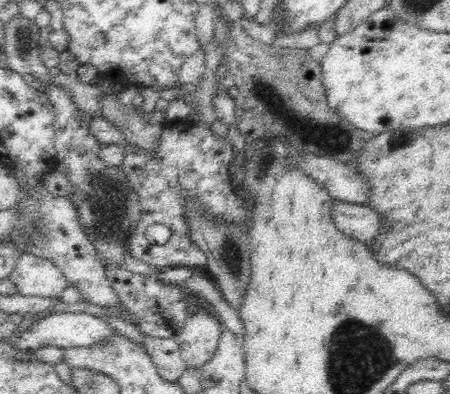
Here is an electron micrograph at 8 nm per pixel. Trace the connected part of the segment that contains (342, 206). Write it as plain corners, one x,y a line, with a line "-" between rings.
333,199
330,211
332,211
334,225
354,240
370,244
382,230
384,220
370,206

